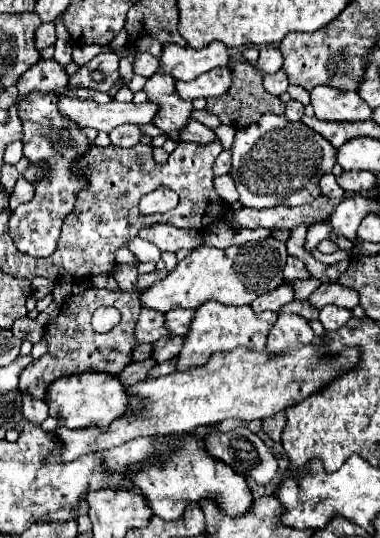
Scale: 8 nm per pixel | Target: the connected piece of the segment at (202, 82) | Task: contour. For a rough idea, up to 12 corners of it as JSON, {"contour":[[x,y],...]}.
{"contour":[[215,68],[195,80],[175,82],[183,100],[225,94],[229,68]]}

